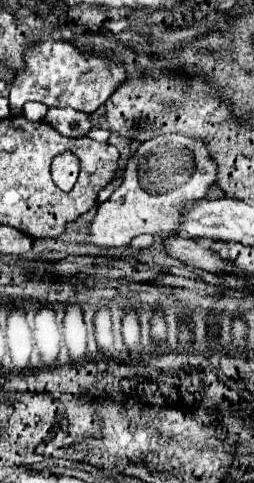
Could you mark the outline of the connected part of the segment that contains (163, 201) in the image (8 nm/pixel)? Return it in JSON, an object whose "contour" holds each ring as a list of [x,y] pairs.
{"contour":[[[166,134],[146,140],[138,146],[134,156],[130,156],[124,170],[124,182],[100,204],[96,218],[88,226],[86,242],[100,248],[120,248],[140,234],[168,236],[178,232],[176,224],[172,224],[176,212],[180,212],[186,200],[202,198],[214,180],[216,164],[200,140],[182,134]]]}

